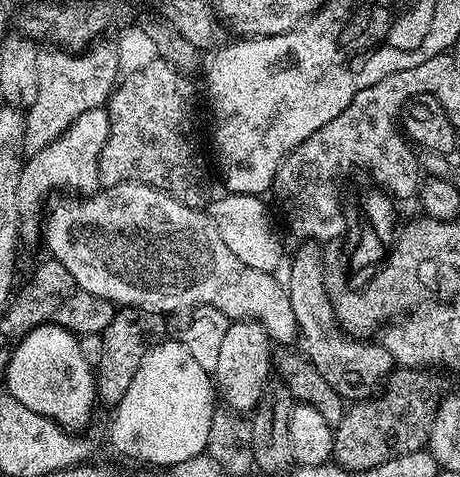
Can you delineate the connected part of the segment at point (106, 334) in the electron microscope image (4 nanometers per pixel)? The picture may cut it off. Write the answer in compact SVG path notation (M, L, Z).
M134 306L121 308L114 313L111 324L101 333L103 340L103 356L99 356L99 364L95 368L95 385L97 397L109 408L116 408L123 396L127 396L127 388L131 388L131 380L135 380L135 372L139 372L139 364L143 364L146 350L157 345L166 337L166 315L157 314L154 310L140 310Z

